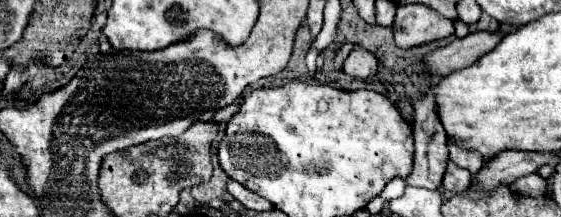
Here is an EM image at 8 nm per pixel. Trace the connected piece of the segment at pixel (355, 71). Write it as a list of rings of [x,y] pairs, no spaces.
[[[353,48],[347,56],[343,70],[353,78],[369,78],[377,74],[377,58],[365,48]]]

